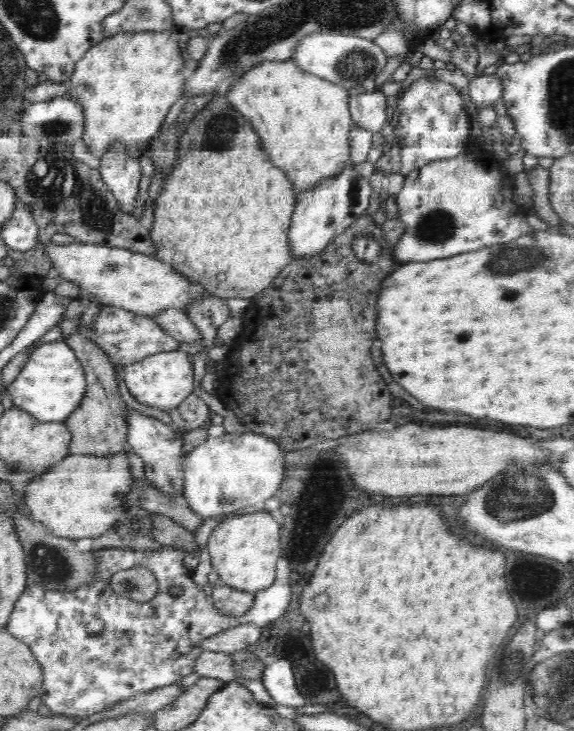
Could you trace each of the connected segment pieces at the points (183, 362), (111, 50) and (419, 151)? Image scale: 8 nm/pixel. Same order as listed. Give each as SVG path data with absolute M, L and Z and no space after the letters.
M178 349L147 355L146 358L123 367L122 375L130 394L138 402L159 408L162 412L169 413L178 408L178 404L184 402L194 390L191 355Z
M161 29L154 31L120 31L119 34L111 35L110 39L104 39L103 42L96 44L96 46L92 46L90 50L86 52L86 55L78 61L76 68L74 68L74 74L68 83L69 89L67 90L67 94L70 99L74 100L76 103L80 103L80 105L84 107L84 117L86 117L86 119L82 140L86 143L90 152L102 157L106 154L106 150L108 150L116 140L123 144L123 149L128 154L132 154L132 152L142 152L143 146L158 134L158 131L172 106L182 98L184 86L188 81L186 81L186 76L184 76L184 60L180 60L180 58L182 58L182 56L180 56L180 52L178 52L176 40L172 38L172 34L166 34L166 32L162 32Z
M420 78L400 94L395 106L390 150L375 162L375 170L384 172L384 177L390 174L406 177L416 167L443 158L454 158L465 152L471 134L471 119L464 109L461 94L448 81L438 78L431 84L428 79Z

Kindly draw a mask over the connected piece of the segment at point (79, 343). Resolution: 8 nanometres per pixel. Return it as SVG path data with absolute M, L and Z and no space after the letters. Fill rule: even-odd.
M64 336L64 340L77 355L77 359L85 370L87 380L82 402L79 402L79 406L64 420L69 430L72 431L69 454L110 455L123 449L130 450L127 441L129 425L128 417L126 417L130 408L120 396L118 378L111 359L98 345L83 336Z

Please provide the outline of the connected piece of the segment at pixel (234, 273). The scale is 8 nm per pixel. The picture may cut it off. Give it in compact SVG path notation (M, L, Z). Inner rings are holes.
M226 96L215 97L197 113L179 140L177 164L155 198L154 221L149 230L157 247L154 257L196 279L218 298L254 298L294 260L288 235L297 203L293 182L268 160L269 155L260 148L261 138L244 124L248 124L246 118Z

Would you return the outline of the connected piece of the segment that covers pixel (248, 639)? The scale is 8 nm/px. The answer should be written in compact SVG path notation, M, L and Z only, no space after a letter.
M240 624L234 628L222 630L208 640L202 640L200 647L204 650L224 652L230 655L232 652L244 650L244 648L258 642L260 634L262 634L262 629L255 624Z

